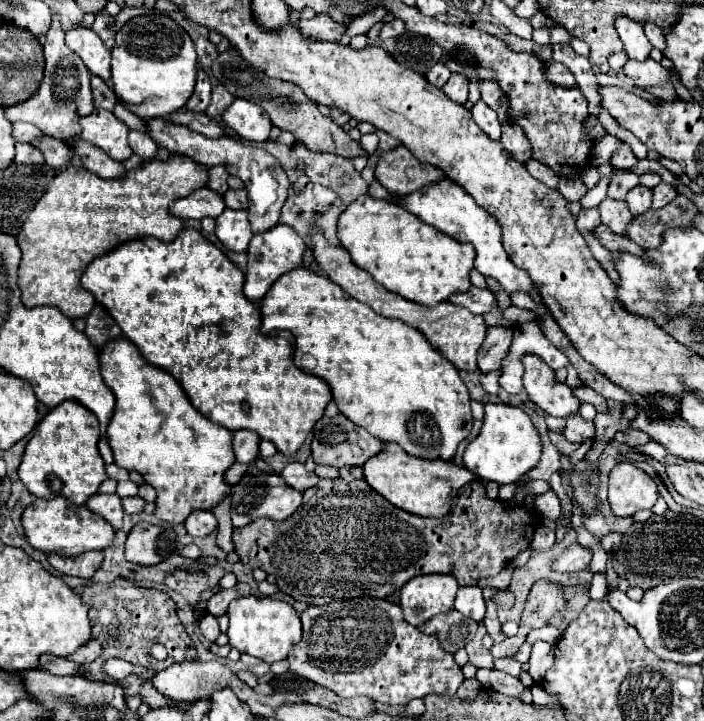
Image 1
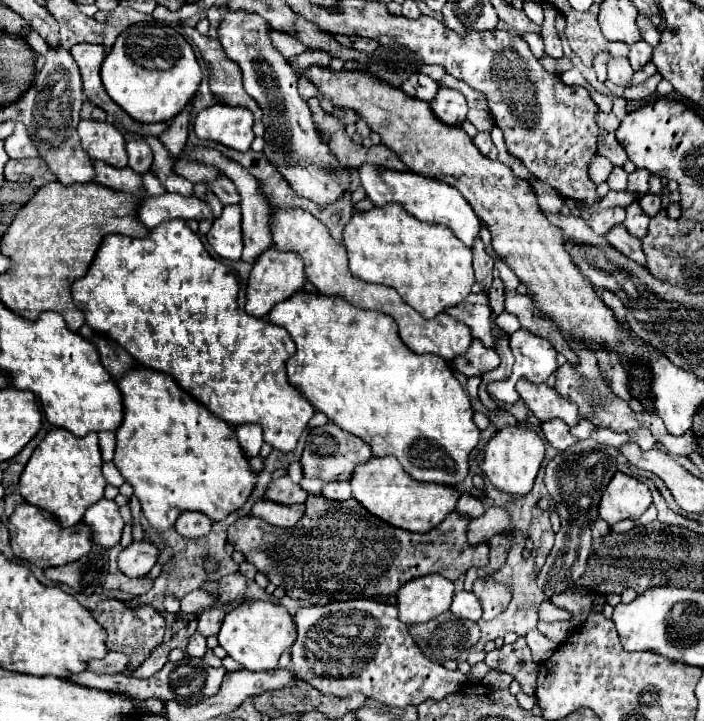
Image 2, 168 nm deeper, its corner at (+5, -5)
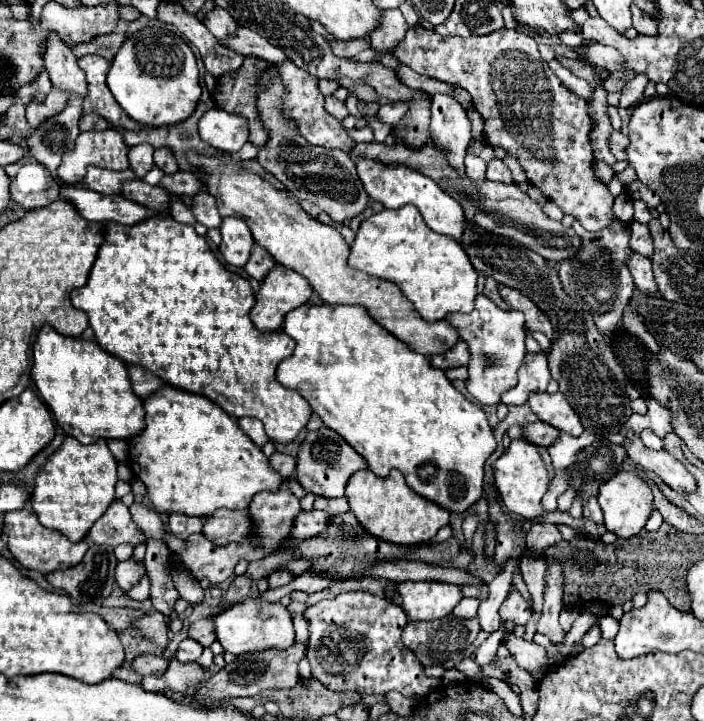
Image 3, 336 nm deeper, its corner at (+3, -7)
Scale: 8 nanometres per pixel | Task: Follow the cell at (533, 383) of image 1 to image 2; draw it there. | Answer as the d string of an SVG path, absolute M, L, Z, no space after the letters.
M519 380L517 392L523 398L523 402L529 406L529 410L541 422L561 418L565 424L575 426L579 420L575 404L567 402L565 398L559 398L555 388L547 386L545 382L543 384L531 384L529 380Z

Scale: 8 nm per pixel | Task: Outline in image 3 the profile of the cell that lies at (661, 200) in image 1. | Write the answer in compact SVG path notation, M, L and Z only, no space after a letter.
M633 200L633 210L635 210L635 214L633 214L633 220L635 220L635 222L647 224L647 222L651 220L651 214L649 214L649 208L647 208L645 202L641 202L641 200Z

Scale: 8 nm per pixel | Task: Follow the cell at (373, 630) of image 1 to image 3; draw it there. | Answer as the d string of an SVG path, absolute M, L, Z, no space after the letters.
M365 590L341 592L333 600L321 600L319 604L309 606L305 610L305 616L309 620L311 630L307 660L311 664L313 678L319 680L325 688L335 692L353 690L359 694L387 694L391 690L397 690L405 696L425 696L429 690L441 684L439 678L425 676L423 666L419 664L415 654L403 646L401 632L407 624L407 614L401 610L401 606L393 604L391 600Z

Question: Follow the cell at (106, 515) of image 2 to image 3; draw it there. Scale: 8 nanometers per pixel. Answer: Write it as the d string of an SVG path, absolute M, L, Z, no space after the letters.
M121 500L111 502L105 514L93 524L93 530L89 532L89 540L113 548L119 544L131 544L131 546L145 544L145 536L141 528L133 522L129 508Z

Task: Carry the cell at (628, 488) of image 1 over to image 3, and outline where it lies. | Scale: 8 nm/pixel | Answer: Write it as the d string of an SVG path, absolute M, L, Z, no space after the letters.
M617 472L613 478L609 478L609 482L601 484L597 498L605 516L605 528L619 538L631 538L639 530L643 530L653 510L653 492L635 472Z

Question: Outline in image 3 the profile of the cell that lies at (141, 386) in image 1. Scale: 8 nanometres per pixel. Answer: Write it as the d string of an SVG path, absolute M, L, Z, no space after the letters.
M165 386L153 398L145 400L147 428L129 440L129 462L133 474L147 486L147 496L153 508L159 512L181 512L187 516L209 516L219 508L245 510L257 492L277 492L283 478L269 466L269 458L259 446L249 442L247 434L241 434L237 422L225 414L215 402L209 402L201 394L189 394L173 386Z

